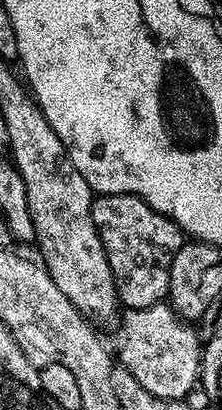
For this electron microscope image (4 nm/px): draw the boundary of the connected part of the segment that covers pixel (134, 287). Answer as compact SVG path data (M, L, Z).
M129 194L96 195L91 201L93 226L97 226L97 234L101 238L101 246L105 246L105 258L109 258L109 270L113 270L113 282L119 295L119 303L124 309L144 308L167 300L169 290L169 270L173 266L173 258L177 250L185 243L185 233L165 214L153 210L141 198Z

